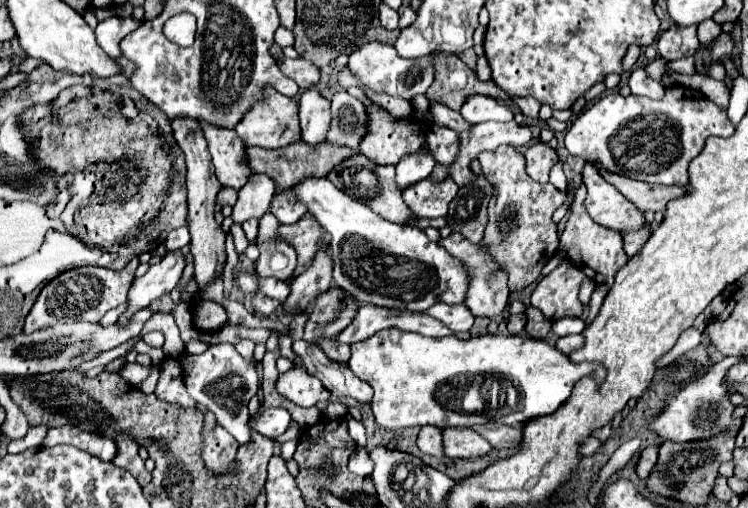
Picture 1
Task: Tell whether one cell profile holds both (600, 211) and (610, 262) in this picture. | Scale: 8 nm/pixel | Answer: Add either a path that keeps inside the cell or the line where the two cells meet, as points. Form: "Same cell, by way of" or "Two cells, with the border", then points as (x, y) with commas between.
Two cells, with the border (584, 201), (588, 214), (596, 224), (601, 224), (604, 228), (615, 230), (619, 232), (619, 235), (622, 235), (623, 247), (629, 258)

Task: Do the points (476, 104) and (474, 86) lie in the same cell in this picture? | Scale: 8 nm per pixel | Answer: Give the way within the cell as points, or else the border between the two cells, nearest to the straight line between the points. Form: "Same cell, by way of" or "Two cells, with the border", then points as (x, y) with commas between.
Two cells, with the border (460, 111), (462, 104), (464, 104), (465, 102), (465, 99), (472, 94), (483, 94), (486, 96), (491, 96), (492, 98), (495, 98), (499, 101)

